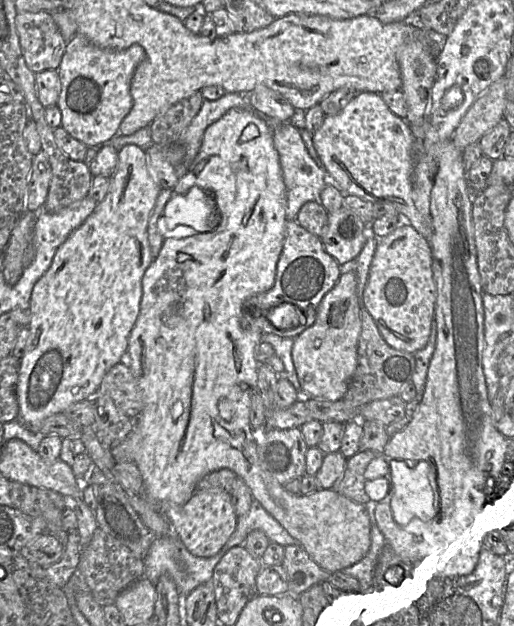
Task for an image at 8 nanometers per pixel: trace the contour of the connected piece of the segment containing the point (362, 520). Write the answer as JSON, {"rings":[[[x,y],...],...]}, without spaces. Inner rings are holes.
{"rings":[[[230,109],[226,114],[224,114],[218,121],[214,122],[211,124],[204,133],[203,136],[203,141],[201,144],[201,147],[194,158],[192,164],[190,165],[188,171],[183,175],[181,178],[179,178],[177,184],[174,187],[174,193],[176,194],[185,194],[188,192],[188,190],[194,186],[198,186],[202,189],[204,189],[206,192],[210,194],[210,198],[213,199],[216,202],[216,225],[213,231],[206,232],[206,233],[196,233],[191,236],[187,236],[185,238],[167,238],[164,239],[162,248],[156,258],[153,259],[152,263],[149,265],[149,267],[146,269],[143,279],[142,279],[142,289],[143,289],[143,295],[141,299],[141,304],[140,304],[140,313],[138,316],[138,319],[131,331],[130,337],[129,337],[129,345],[128,345],[128,351],[127,354],[125,355],[125,358],[123,363],[125,363],[127,366],[129,366],[138,382],[138,385],[140,386],[142,393],[143,393],[143,401],[144,401],[144,408],[142,412],[136,416],[132,417],[132,423],[133,423],[133,431],[130,434],[129,438],[131,438],[131,461],[134,461],[140,470],[145,486],[145,492],[146,496],[149,500],[152,502],[170,502],[176,505],[184,505],[186,504],[191,497],[194,495],[195,490],[196,490],[196,485],[197,483],[205,477],[207,474],[221,470],[221,469],[229,469],[232,470],[237,474],[238,477],[242,478],[246,484],[251,488],[253,495],[257,502],[261,504],[264,508],[266,508],[296,539],[299,540],[299,542],[302,544],[302,547],[306,552],[309,552],[314,559],[318,562],[318,564],[332,577],[333,580],[335,580],[337,583],[354,583],[353,581],[358,578],[361,574],[364,572],[368,571],[376,558],[376,519],[374,518],[373,513],[371,510],[365,508],[364,506],[358,505],[344,496],[342,496],[339,492],[322,492],[320,493],[317,497],[315,498],[307,498],[307,497],[296,497],[295,495],[291,494],[283,485],[281,485],[275,478],[274,476],[265,468],[264,462],[261,461],[259,454],[258,454],[258,444],[257,444],[257,432],[255,431],[253,426],[250,422],[250,413],[251,413],[251,404],[252,404],[252,398],[253,396],[257,393],[257,381],[258,381],[258,375],[259,375],[259,363],[255,359],[255,349],[256,347],[263,342],[262,341],[262,332],[261,329],[254,323],[254,318],[259,318],[255,317],[255,311],[253,307],[257,307],[254,304],[248,305],[248,299],[252,296],[255,296],[257,294],[265,293],[269,291],[274,283],[275,283],[275,278],[276,278],[276,273],[277,273],[277,263],[280,258],[280,255],[283,250],[283,245],[284,245],[284,240],[285,240],[285,227],[287,223],[287,218],[286,218],[286,210],[287,210],[287,189],[284,183],[284,178],[283,178],[283,173],[280,165],[280,160],[279,160],[279,155],[278,152],[275,148],[274,145],[274,138],[273,138],[273,126],[271,124],[268,124],[268,122],[262,118],[255,110],[253,109]],[[249,124],[255,124],[258,129],[259,129],[259,135],[256,138],[253,139],[247,139],[247,136],[244,136],[244,130]]]}

